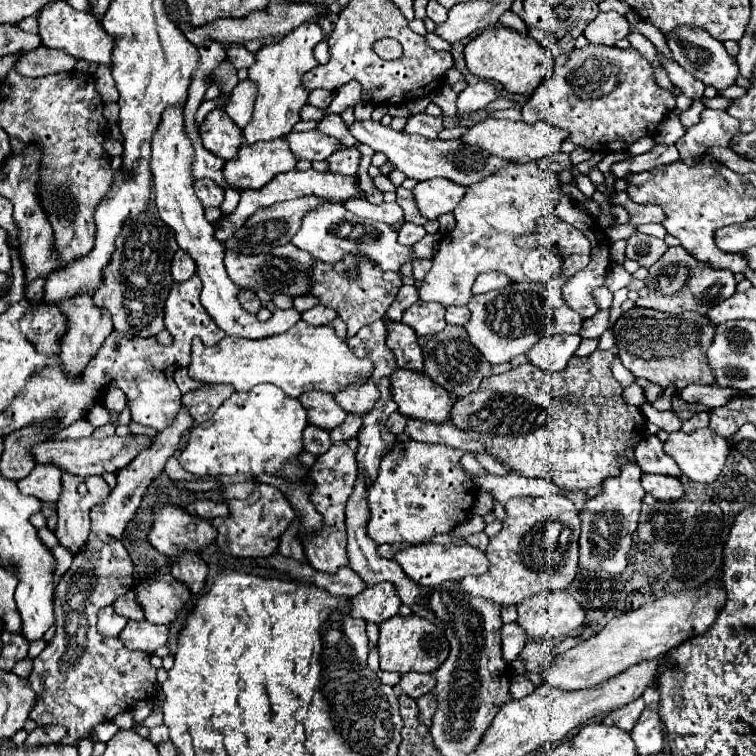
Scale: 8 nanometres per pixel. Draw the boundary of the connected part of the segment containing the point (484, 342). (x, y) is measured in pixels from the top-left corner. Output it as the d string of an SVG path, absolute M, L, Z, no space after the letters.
M555 278L549 282L513 282L501 290L491 290L479 296L473 296L469 302L471 318L465 324L469 340L473 346L487 358L491 364L509 362L519 354L527 354L537 340L555 336L555 334L579 334L583 316L573 312L563 296L561 286L563 278Z

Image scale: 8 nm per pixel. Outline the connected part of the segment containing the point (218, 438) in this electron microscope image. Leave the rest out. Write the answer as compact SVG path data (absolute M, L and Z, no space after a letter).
M259 384L249 392L235 392L217 408L217 412L207 422L197 424L189 434L187 448L183 450L183 454L179 454L179 464L183 466L183 470L199 478L235 476L235 474L251 474L253 478L257 478L261 472L277 476L281 466L303 450L301 434L305 426L307 426L307 412L299 400L285 396L285 392L281 392L281 388L277 386Z

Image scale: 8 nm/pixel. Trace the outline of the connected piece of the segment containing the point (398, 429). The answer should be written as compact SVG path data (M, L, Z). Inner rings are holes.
M395 412L393 416L389 416L389 420L387 420L387 428L395 436L399 436L405 430L405 424L407 424L407 418L403 414L399 414L399 412Z

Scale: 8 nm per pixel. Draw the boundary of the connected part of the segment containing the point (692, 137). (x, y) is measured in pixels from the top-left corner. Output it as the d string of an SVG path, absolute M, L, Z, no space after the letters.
M703 110L701 122L691 126L683 138L677 140L677 150L685 164L697 164L713 146L729 146L731 138L739 134L739 122L725 110Z

